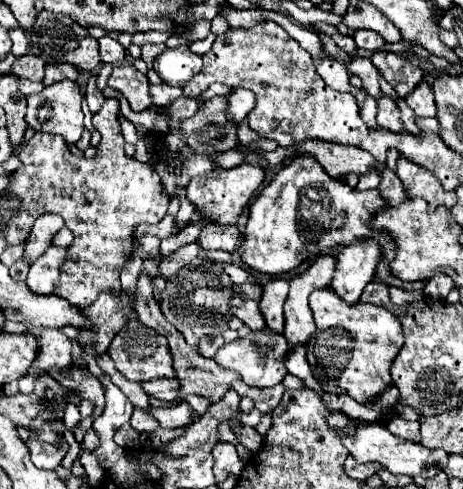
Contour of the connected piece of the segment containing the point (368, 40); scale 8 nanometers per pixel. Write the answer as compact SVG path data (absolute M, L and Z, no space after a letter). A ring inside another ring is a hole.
M355 31L353 33L353 39L355 39L355 43L357 43L357 47L361 47L361 49L367 49L367 51L379 51L383 45L385 45L385 41L383 41L383 37L381 35L377 35L377 33L373 33L373 31Z

